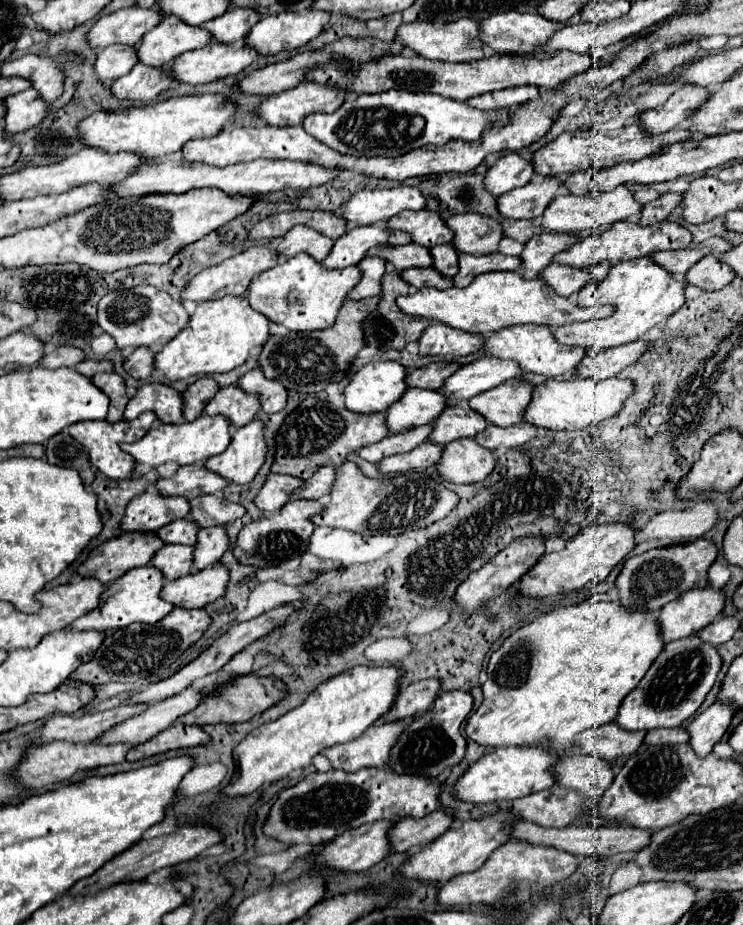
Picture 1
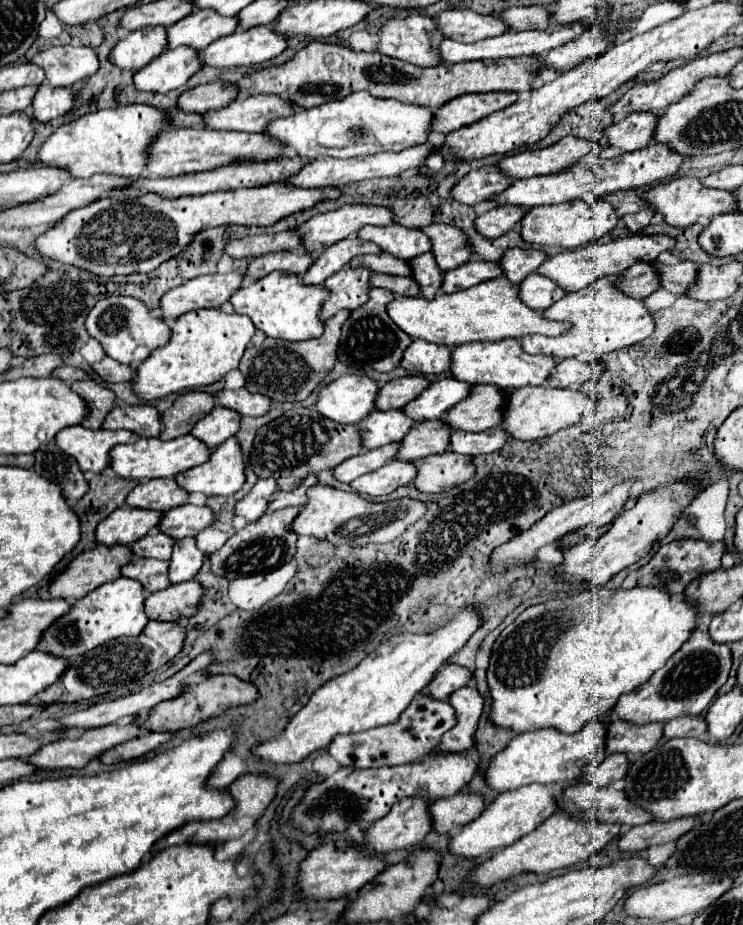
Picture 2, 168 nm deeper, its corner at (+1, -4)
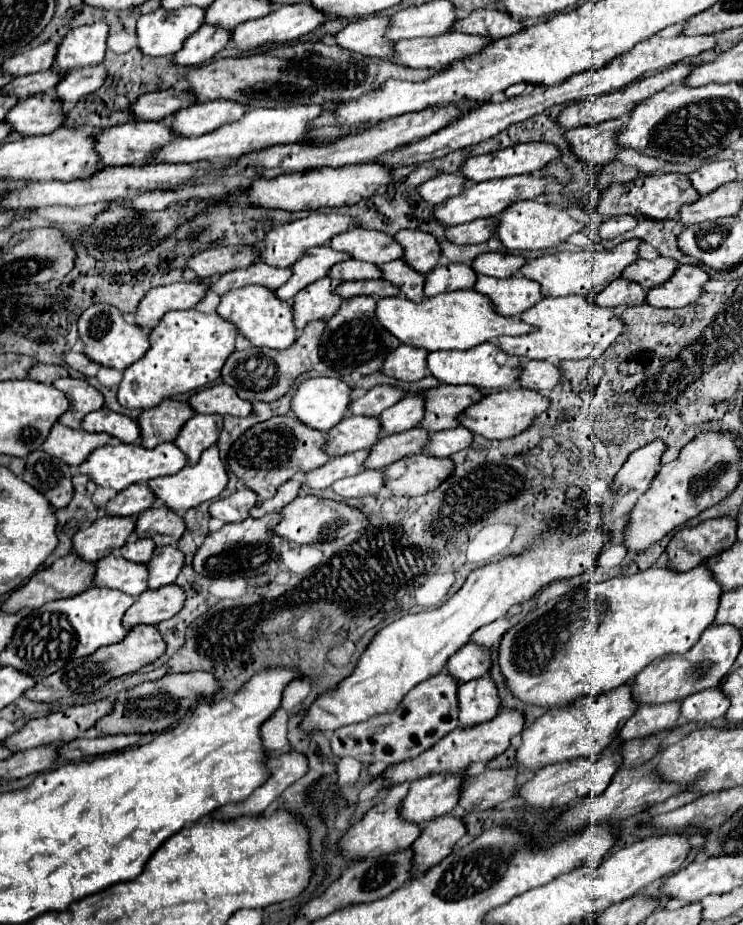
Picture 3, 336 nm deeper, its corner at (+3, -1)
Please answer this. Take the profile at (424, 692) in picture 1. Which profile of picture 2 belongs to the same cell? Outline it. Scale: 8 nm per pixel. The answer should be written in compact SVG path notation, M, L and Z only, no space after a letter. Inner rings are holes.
M443 665L435 673L433 681L425 687L423 693L429 695L429 697L433 697L433 699L445 701L453 691L461 689L471 677L473 677L471 671L465 669L465 667L459 667L459 665Z

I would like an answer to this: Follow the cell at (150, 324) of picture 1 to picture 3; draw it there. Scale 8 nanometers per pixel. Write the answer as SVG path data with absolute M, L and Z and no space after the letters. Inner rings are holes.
M93 304L81 314L79 338L83 342L83 354L105 368L125 370L149 350L149 334L143 328L125 322L123 314L109 304Z

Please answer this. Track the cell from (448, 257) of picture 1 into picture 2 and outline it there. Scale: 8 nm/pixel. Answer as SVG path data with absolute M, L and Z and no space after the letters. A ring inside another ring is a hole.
M423 253L415 259L411 259L409 263L413 267L413 279L421 287L421 293L427 299L433 299L437 295L437 291L441 289L443 275L445 275L445 273L439 273L439 265L435 265L435 257L431 257L431 253Z

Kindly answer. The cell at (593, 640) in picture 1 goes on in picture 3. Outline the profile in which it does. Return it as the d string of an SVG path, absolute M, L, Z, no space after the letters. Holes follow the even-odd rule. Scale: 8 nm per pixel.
M705 562L687 572L651 566L633 576L615 576L599 584L589 584L589 588L573 588L565 596L541 604L503 636L499 648L501 672L509 690L535 706L557 708L581 696L609 692L635 678L653 660L687 652L699 640L699 634L713 624L721 594L723 590Z

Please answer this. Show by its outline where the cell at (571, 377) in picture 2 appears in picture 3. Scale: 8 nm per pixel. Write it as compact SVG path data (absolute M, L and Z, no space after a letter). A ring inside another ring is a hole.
M521 360L519 386L523 388L545 394L557 386L559 378L559 368L553 364L547 364L543 360Z

